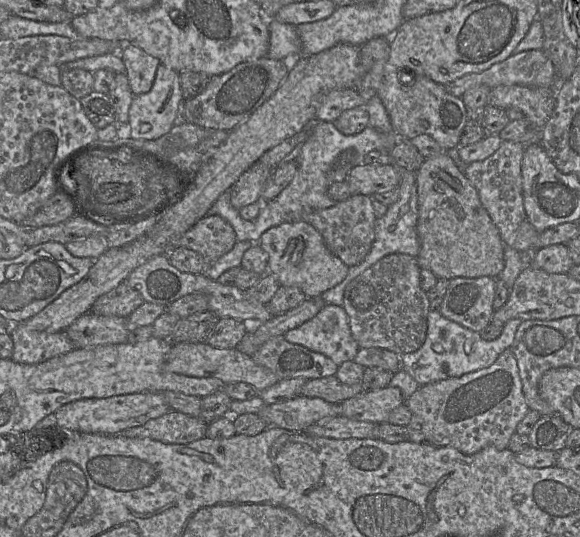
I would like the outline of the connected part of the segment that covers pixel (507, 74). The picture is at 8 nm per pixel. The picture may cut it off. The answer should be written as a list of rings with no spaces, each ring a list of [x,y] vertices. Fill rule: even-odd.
[[[536,49],[513,54],[506,60],[492,65],[483,72],[467,74],[444,86],[448,93],[461,98],[465,92],[480,85],[487,85],[491,89],[500,85],[551,87],[554,81],[555,71],[553,63],[542,49]]]

